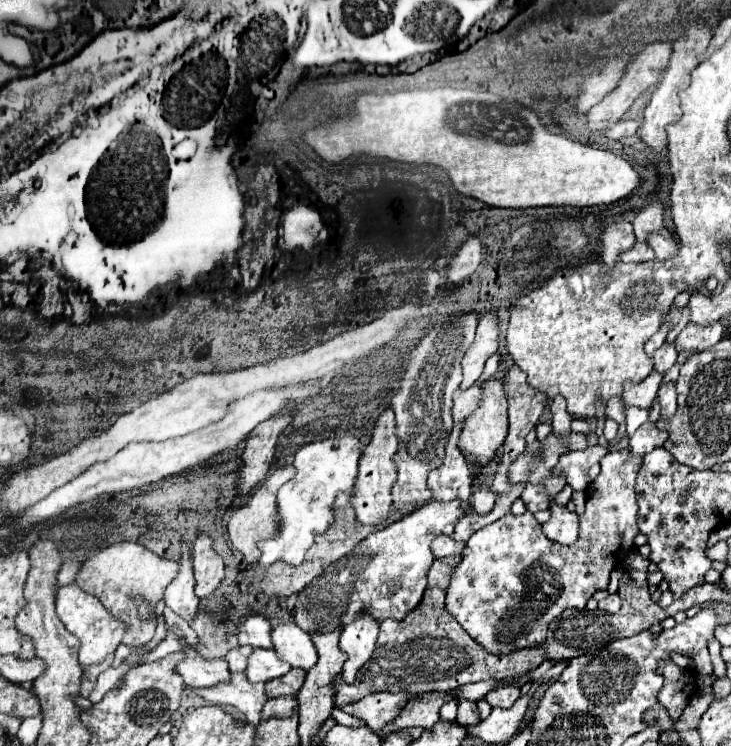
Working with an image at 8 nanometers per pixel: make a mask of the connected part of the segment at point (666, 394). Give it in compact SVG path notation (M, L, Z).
M674 383L662 385L658 391L658 403L660 403L660 419L668 419L676 413L676 389Z

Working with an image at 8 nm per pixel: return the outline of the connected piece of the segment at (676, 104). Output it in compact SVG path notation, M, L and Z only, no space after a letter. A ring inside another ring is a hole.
M674 59L672 65L666 69L662 81L658 83L658 89L652 93L652 101L644 111L638 137L658 153L666 153L668 123L680 119L682 115L678 93L690 85L690 71L694 65L694 59Z

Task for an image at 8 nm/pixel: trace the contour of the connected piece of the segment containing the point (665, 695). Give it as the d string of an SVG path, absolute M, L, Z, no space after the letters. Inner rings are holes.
M662 663L660 673L666 677L662 691L658 693L658 703L668 709L672 719L678 719L686 707L686 695L692 695L692 679L696 679L694 669L682 669L676 663Z

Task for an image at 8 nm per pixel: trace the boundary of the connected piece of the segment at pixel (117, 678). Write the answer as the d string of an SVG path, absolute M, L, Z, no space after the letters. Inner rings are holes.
M122 663L122 665L118 665L118 667L110 667L110 669L106 669L104 673L100 673L100 675L98 675L96 689L94 689L92 695L90 695L90 701L92 701L92 703L98 703L110 689L114 689L116 685L120 685L120 681L122 681L122 677L124 677L124 671L128 671L130 667L134 667L134 665Z

